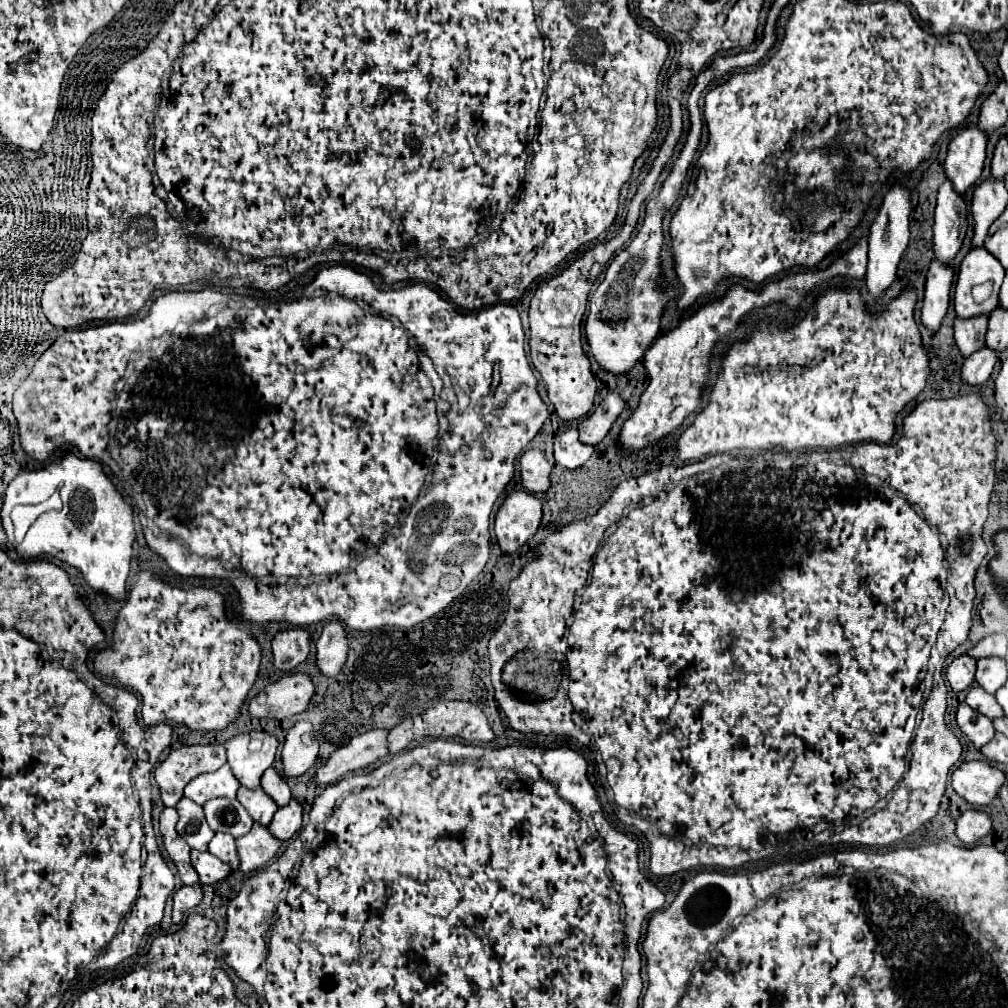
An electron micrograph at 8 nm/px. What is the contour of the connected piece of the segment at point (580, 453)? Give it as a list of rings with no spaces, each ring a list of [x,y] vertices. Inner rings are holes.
[[[568,429],[560,435],[556,435],[556,439],[554,439],[556,463],[570,469],[570,471],[582,467],[590,459],[592,453],[594,453],[594,447],[580,443],[576,429]]]

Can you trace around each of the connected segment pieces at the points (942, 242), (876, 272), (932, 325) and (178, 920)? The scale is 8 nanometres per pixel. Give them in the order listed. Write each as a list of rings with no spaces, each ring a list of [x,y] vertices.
[[[944,181],[938,191],[938,205],[936,205],[936,217],[934,217],[934,257],[936,257],[936,261],[940,261],[944,265],[952,263],[952,259],[956,257],[956,253],[962,247],[966,227],[968,227],[966,203],[960,195],[956,195],[956,191],[952,191],[952,185],[948,181]]]
[[[896,185],[894,189],[890,189],[884,197],[884,203],[878,211],[878,217],[870,229],[870,251],[868,251],[868,271],[866,271],[866,287],[868,293],[874,299],[880,299],[882,293],[894,283],[896,279],[896,271],[898,271],[898,263],[908,247],[908,217],[910,217],[910,195],[906,193],[906,189],[902,189],[902,185]]]
[[[932,261],[926,283],[924,283],[924,305],[922,305],[922,325],[934,335],[950,305],[950,287],[952,287],[954,271],[952,267],[944,267]]]
[[[182,885],[176,893],[174,893],[174,911],[172,911],[172,919],[176,925],[182,925],[182,921],[186,919],[186,915],[202,901],[202,887],[190,887],[190,885]]]

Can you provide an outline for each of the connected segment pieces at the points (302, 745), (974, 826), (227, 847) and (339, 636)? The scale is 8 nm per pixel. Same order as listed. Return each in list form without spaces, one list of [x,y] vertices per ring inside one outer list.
[[[298,721],[286,735],[282,745],[282,765],[284,777],[300,777],[318,759],[318,741],[314,737],[314,727],[308,721]]]
[[[970,809],[958,819],[956,835],[964,845],[974,845],[990,833],[990,827],[992,827],[992,823],[990,823],[990,817],[986,813]]]
[[[216,833],[212,843],[210,843],[210,853],[218,857],[220,861],[228,863],[232,869],[238,867],[238,857],[236,857],[236,845],[234,837],[228,833]]]
[[[330,621],[324,627],[316,647],[316,665],[320,673],[326,677],[336,677],[342,671],[348,653],[348,639],[340,621]]]

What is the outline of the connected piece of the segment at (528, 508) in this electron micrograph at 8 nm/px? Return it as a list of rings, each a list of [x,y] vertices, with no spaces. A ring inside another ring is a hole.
[[[514,491],[496,513],[494,531],[502,553],[512,555],[524,547],[542,521],[542,503],[526,491]]]

